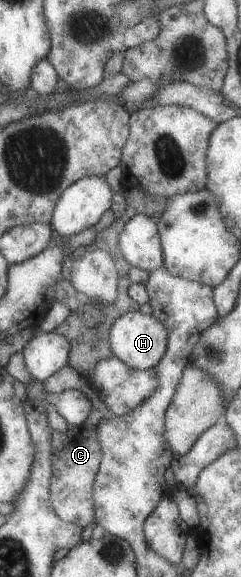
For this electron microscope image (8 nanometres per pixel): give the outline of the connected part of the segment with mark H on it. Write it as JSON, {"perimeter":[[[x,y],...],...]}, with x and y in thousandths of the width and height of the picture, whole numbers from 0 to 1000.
{"perimeter":[[[581,537],[531,541],[485,553],[456,570],[444,596],[469,615],[494,619],[510,629],[552,640],[602,643],[651,636],[660,626],[685,619],[697,589],[701,570],[685,567],[685,560],[635,549],[635,544],[598,544]]]}

